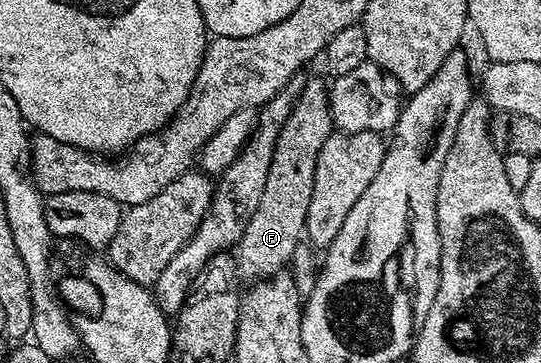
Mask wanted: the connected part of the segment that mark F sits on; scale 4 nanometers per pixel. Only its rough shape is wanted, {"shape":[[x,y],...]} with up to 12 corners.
{"shape":[[306,78],[235,248],[246,280],[282,274],[301,239],[315,161],[334,131]]}

